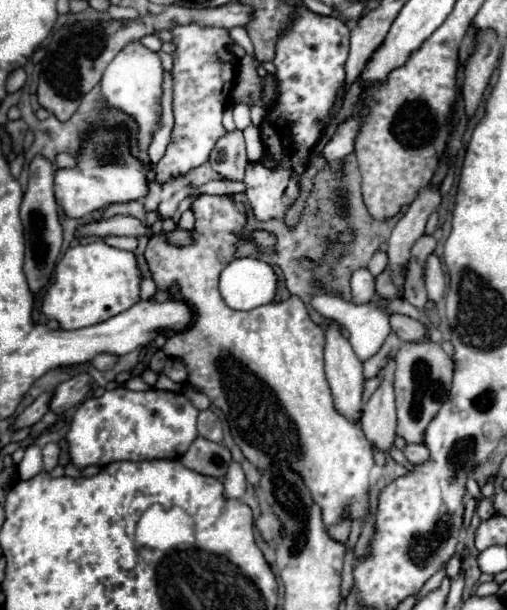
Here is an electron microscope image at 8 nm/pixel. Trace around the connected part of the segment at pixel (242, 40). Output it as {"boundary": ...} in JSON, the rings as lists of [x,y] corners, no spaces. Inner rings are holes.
{"boundary":[[[235,27],[229,30],[230,37],[232,38],[233,42],[239,46],[242,46],[246,53],[253,57],[256,64],[258,64],[258,60],[254,54],[253,44],[247,31],[243,27]]]}

